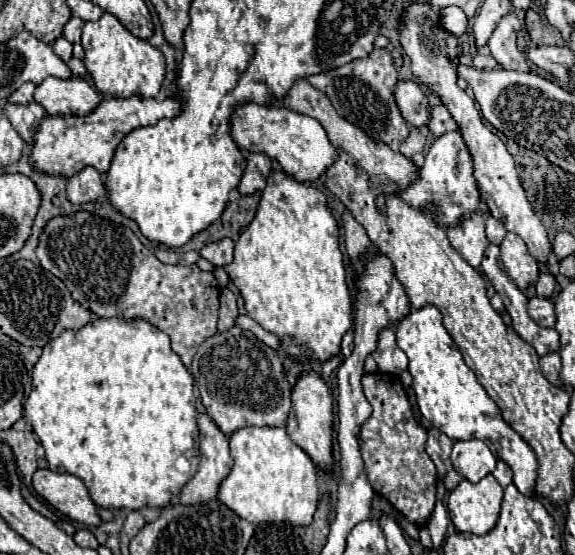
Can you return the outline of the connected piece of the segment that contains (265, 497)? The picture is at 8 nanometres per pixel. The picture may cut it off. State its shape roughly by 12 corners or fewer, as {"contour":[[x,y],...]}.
{"contour":[[243,427],[217,499],[307,527],[317,469],[285,427]]}

